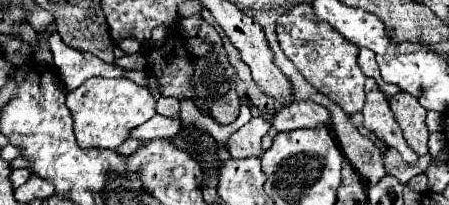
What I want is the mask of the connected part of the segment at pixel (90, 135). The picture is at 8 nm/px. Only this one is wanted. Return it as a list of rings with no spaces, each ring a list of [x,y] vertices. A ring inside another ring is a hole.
[[[90,77],[74,91],[68,91],[66,105],[74,119],[74,135],[80,147],[98,147],[98,149],[116,149],[126,137],[128,131],[146,123],[154,117],[156,99],[148,91],[126,77],[122,79],[106,79],[106,77]]]

